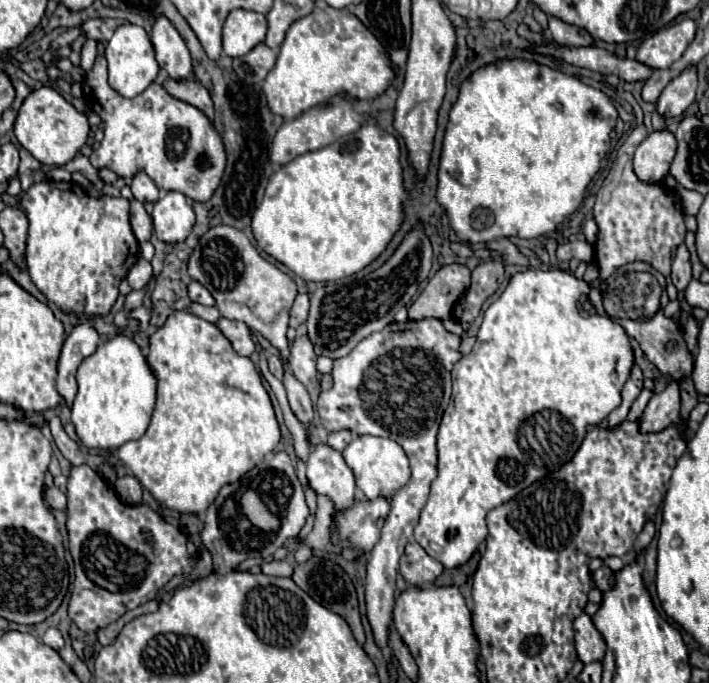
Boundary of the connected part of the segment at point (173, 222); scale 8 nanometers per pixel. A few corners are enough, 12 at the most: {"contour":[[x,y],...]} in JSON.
{"contour":[[178,191],[154,203],[154,235],[184,241],[194,227],[192,203]]}

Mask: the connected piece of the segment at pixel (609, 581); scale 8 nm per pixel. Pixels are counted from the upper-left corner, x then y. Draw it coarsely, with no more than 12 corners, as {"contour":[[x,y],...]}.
{"contour":[[602,567],[592,575],[600,591],[614,585],[614,571]]}

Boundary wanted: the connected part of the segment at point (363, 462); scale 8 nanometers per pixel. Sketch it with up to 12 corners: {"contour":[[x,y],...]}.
{"contour":[[354,437],[342,451],[368,497],[410,481],[404,449],[386,437]]}

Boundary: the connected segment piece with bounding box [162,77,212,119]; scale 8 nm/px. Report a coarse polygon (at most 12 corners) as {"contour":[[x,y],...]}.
{"contour":[[198,79],[162,81],[162,87],[212,119],[212,97]]}

